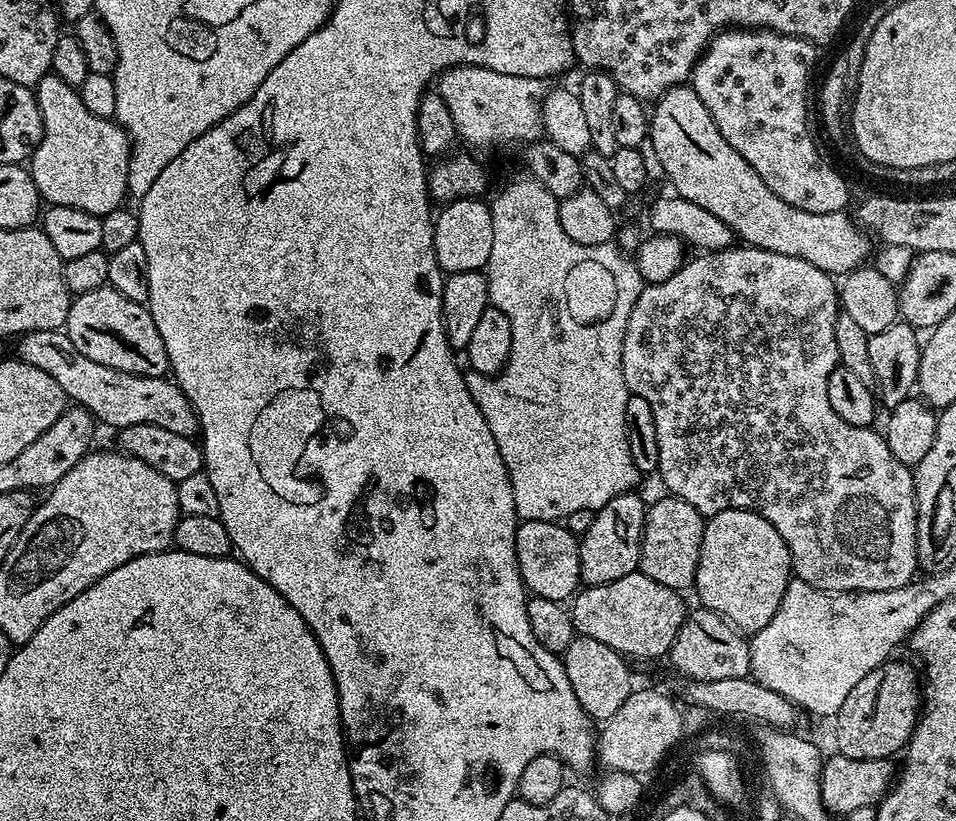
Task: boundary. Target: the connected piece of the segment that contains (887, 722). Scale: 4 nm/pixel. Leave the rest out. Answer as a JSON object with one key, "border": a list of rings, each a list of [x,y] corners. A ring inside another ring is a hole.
{"border":[[[897,658],[878,665],[842,702],[842,710],[834,717],[836,724],[835,751],[846,758],[859,760],[886,760],[907,745],[920,719],[922,707],[922,680],[908,664]]]}

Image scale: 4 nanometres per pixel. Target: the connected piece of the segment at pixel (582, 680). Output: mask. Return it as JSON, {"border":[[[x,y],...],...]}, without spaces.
{"border":[[[577,634],[570,646],[566,646],[562,659],[566,678],[570,678],[570,686],[574,686],[574,694],[577,695],[582,710],[586,710],[593,721],[603,722],[614,718],[614,714],[618,714],[618,709],[622,707],[622,702],[626,702],[626,698],[630,698],[634,691],[632,672],[628,669],[629,661],[595,638]]]}

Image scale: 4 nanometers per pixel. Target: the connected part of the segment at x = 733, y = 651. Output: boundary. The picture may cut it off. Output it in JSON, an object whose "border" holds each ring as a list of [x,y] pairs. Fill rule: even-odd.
{"border":[[[696,606],[696,609],[689,611],[682,622],[682,630],[678,630],[678,638],[674,638],[674,646],[670,653],[670,661],[681,672],[688,676],[689,681],[701,680],[702,682],[722,682],[722,678],[738,678],[748,676],[751,673],[750,666],[750,644],[741,633],[737,632],[727,620],[703,606]]]}

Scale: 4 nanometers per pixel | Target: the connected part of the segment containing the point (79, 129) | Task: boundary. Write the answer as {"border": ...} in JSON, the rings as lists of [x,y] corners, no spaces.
{"border":[[[58,75],[44,76],[34,85],[42,114],[44,137],[33,152],[30,171],[45,205],[74,206],[102,217],[121,207],[128,196],[128,167],[132,141],[115,119],[98,118],[82,104],[77,89]]]}

